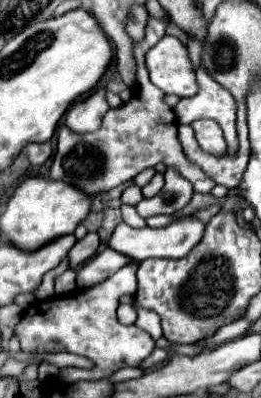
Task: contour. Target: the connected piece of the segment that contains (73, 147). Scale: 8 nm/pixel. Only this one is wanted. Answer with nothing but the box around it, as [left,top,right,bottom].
[51,16,215,198]

